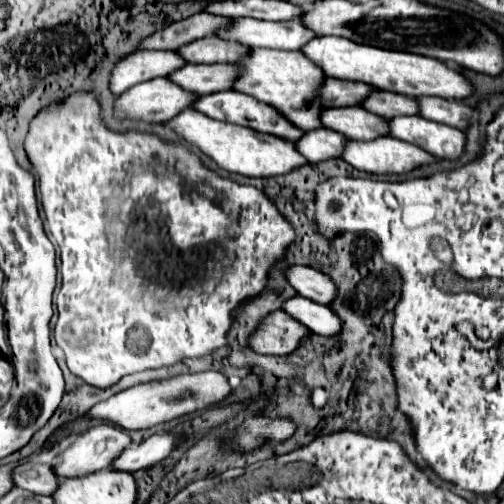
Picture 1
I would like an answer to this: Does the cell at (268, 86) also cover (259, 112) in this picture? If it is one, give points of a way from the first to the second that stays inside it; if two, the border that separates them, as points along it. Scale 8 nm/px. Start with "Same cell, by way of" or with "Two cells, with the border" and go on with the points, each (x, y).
Two cells, with the border (233, 89), (273, 106), (283, 114), (283, 117), (293, 122), (293, 125), (299, 126), (305, 131)

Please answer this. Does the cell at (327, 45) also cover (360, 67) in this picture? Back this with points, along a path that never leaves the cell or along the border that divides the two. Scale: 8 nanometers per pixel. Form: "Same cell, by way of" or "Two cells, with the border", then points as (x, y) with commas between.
Same cell, by way of (355, 59)

